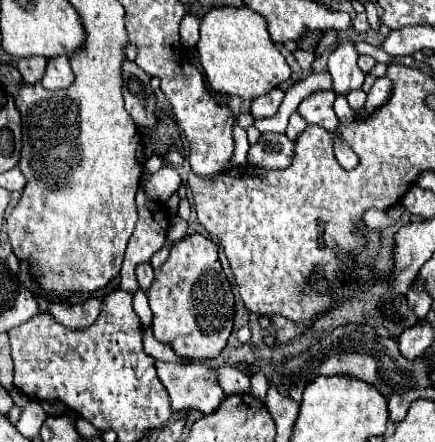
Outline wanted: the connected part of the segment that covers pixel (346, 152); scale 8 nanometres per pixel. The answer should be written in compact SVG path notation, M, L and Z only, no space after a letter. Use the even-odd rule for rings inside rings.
M335 138L335 156L337 156L339 164L345 170L353 170L359 164L359 158L355 156L355 152L349 146L345 146L341 140L337 140L337 138Z

